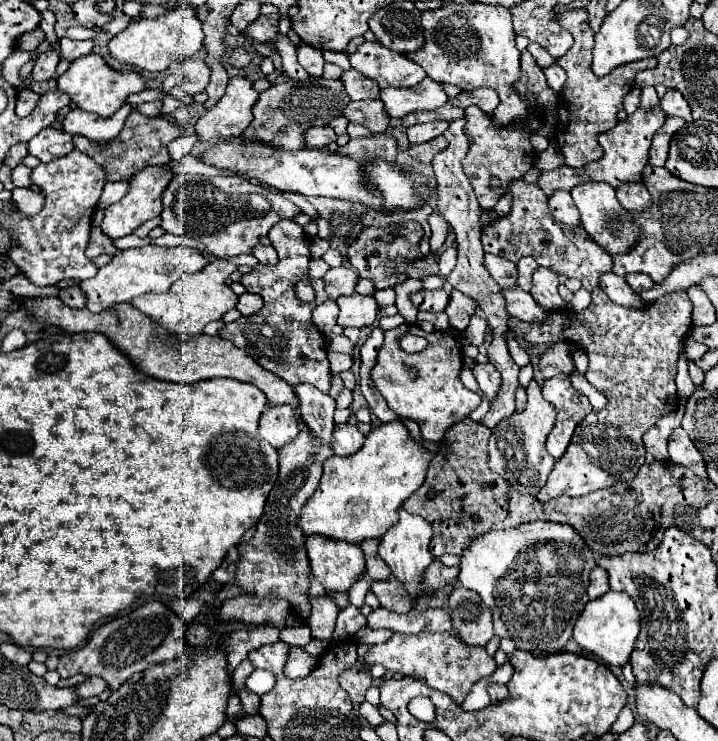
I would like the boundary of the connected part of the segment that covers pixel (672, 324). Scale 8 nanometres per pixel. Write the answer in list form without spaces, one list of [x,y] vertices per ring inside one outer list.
[[[596,288],[591,292],[592,301],[585,310],[575,312],[573,308],[561,308],[547,314],[543,322],[523,322],[517,318],[509,318],[509,332],[517,340],[525,340],[529,344],[551,344],[555,340],[571,342],[577,348],[585,350],[589,358],[589,370],[585,378],[607,398],[607,406],[603,410],[591,410],[579,424],[571,438],[571,444],[563,458],[555,462],[555,468],[549,474],[547,484],[536,495],[542,504],[557,496],[585,496],[599,488],[609,488],[617,482],[629,482],[637,476],[639,468],[645,464],[645,448],[643,434],[665,414],[671,414],[679,406],[675,376],[677,376],[677,360],[681,354],[681,342],[689,336],[693,328],[691,312],[693,304],[687,290],[677,290],[661,296],[659,300],[647,304],[645,308],[625,308],[617,306],[602,291]]]

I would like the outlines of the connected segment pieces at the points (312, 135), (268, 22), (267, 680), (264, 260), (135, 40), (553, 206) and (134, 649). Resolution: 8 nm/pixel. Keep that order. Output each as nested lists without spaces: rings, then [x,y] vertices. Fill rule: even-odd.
[[[313,126],[313,128],[305,130],[303,138],[305,138],[305,148],[317,148],[317,150],[323,150],[323,148],[335,144],[337,134],[335,134],[329,126]]]
[[[273,14],[273,16],[259,16],[249,28],[247,28],[247,36],[257,40],[257,42],[267,42],[267,40],[273,40],[277,36],[277,30],[279,28],[279,16]]]
[[[255,670],[249,678],[247,678],[247,688],[255,694],[265,694],[275,686],[275,674],[271,674],[269,670]]]
[[[257,246],[257,250],[253,250],[253,254],[255,254],[255,258],[263,266],[275,266],[277,260],[279,260],[279,256],[277,256],[277,252],[275,252],[273,246]]]
[[[175,4],[161,18],[137,18],[109,42],[113,58],[147,72],[163,72],[173,62],[191,58],[191,54],[197,54],[201,48],[203,48],[201,22],[195,14],[195,8],[189,4]]]
[[[555,190],[549,196],[549,210],[555,216],[555,220],[561,222],[567,228],[581,224],[579,222],[579,210],[573,204],[573,198],[571,198],[569,190]]]
[[[151,600],[137,610],[99,626],[83,648],[67,652],[59,658],[57,672],[61,678],[69,678],[73,674],[101,676],[113,690],[117,690],[135,672],[145,672],[153,664],[177,660],[187,644],[185,630],[187,626],[181,622],[177,612],[171,612],[161,602]]]

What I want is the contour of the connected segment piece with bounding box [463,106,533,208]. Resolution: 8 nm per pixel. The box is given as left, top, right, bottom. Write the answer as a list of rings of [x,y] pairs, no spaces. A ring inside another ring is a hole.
[[[477,106],[465,108],[465,134],[469,136],[469,152],[463,158],[463,172],[471,180],[471,186],[477,194],[477,200],[481,208],[493,208],[495,202],[501,198],[503,188],[507,186],[507,180],[525,176],[527,170],[533,168],[533,146],[529,142],[529,132],[523,130],[499,130],[493,128],[493,120]],[[491,176],[501,178],[499,190],[489,190]]]

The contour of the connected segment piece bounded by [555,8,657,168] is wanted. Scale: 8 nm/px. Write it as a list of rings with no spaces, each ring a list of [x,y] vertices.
[[[585,8],[567,10],[555,14],[555,20],[573,34],[573,48],[557,60],[557,64],[567,72],[567,82],[561,92],[561,110],[559,110],[559,128],[557,128],[557,146],[563,154],[563,164],[571,168],[581,168],[587,162],[599,160],[603,150],[597,142],[597,136],[605,130],[611,130],[617,124],[617,112],[623,108],[623,96],[633,88],[635,74],[639,70],[655,68],[657,58],[627,62],[617,66],[609,76],[599,78],[591,68],[591,50],[593,50],[593,30],[589,26],[589,14]]]

